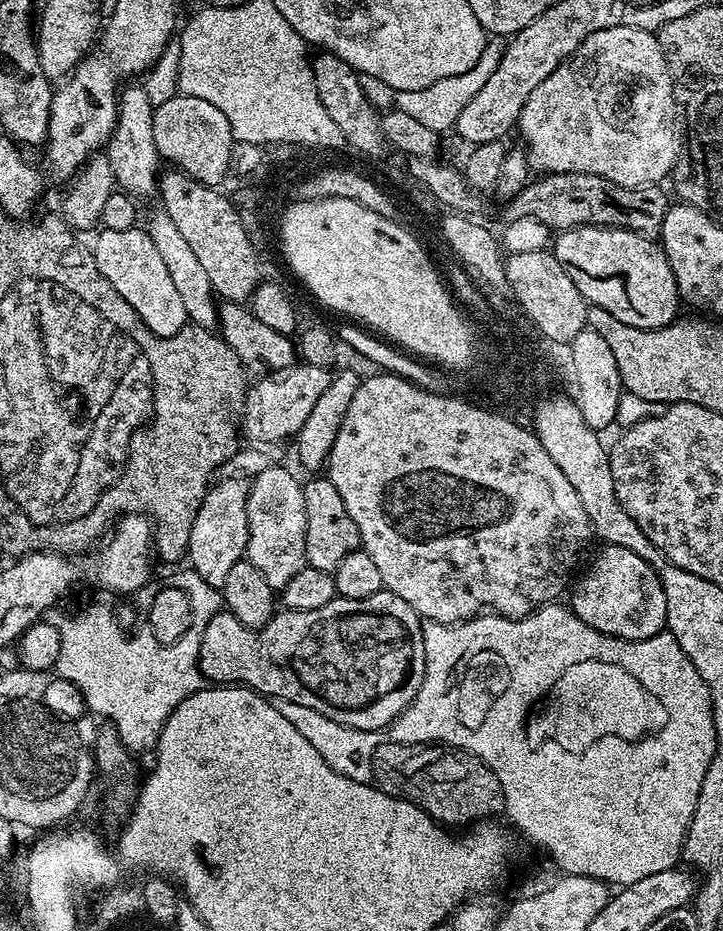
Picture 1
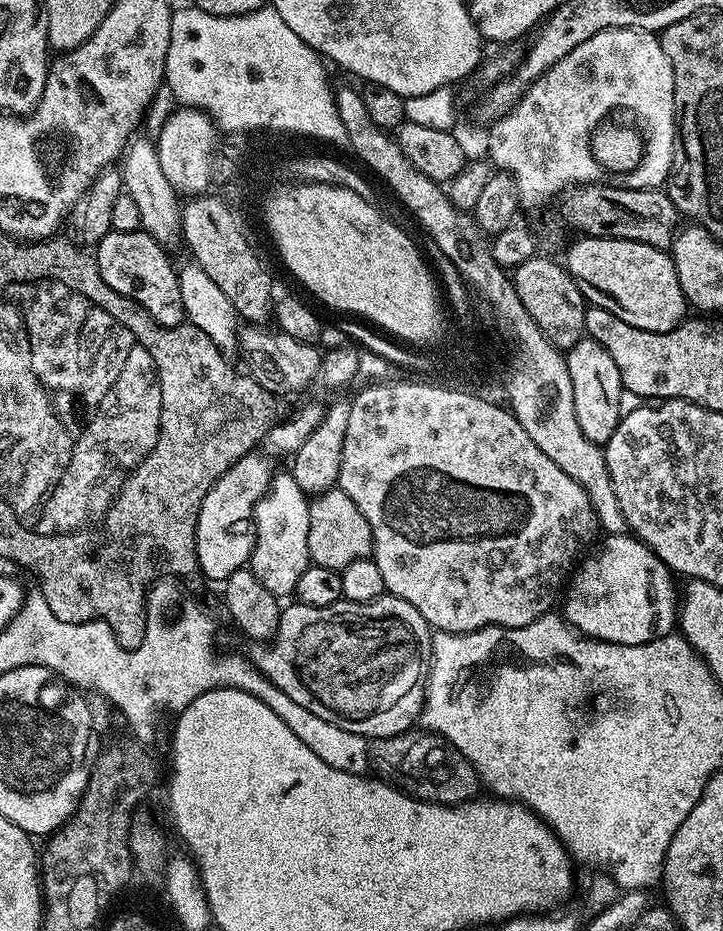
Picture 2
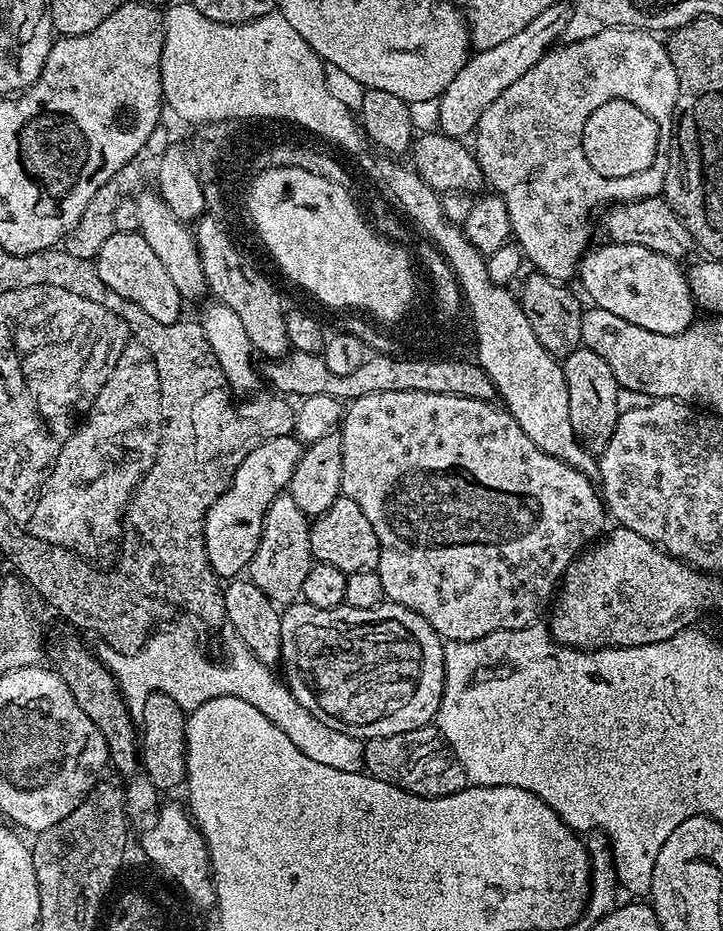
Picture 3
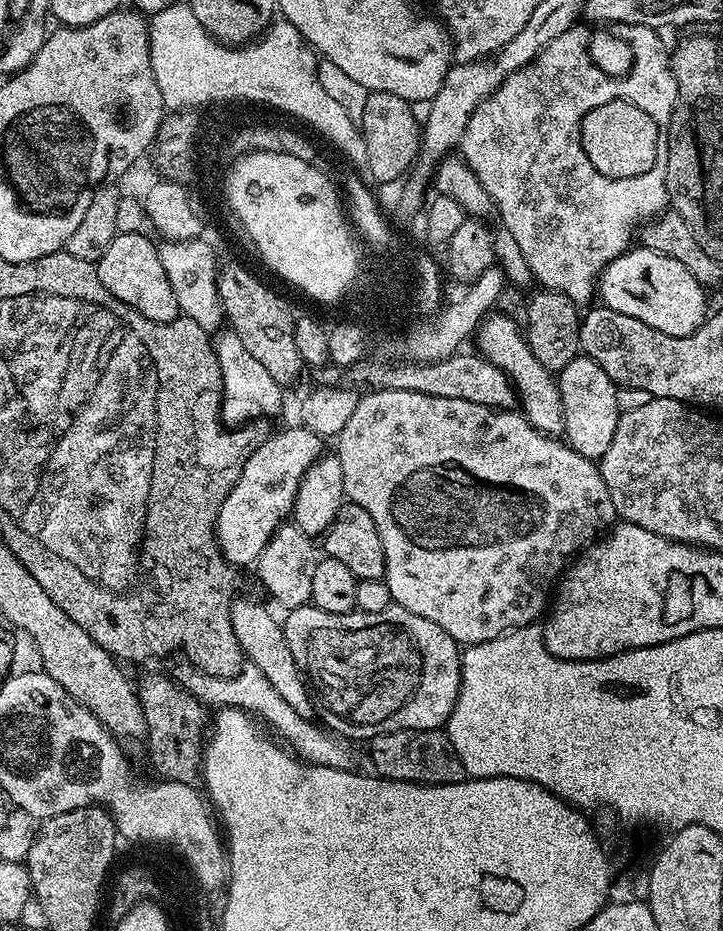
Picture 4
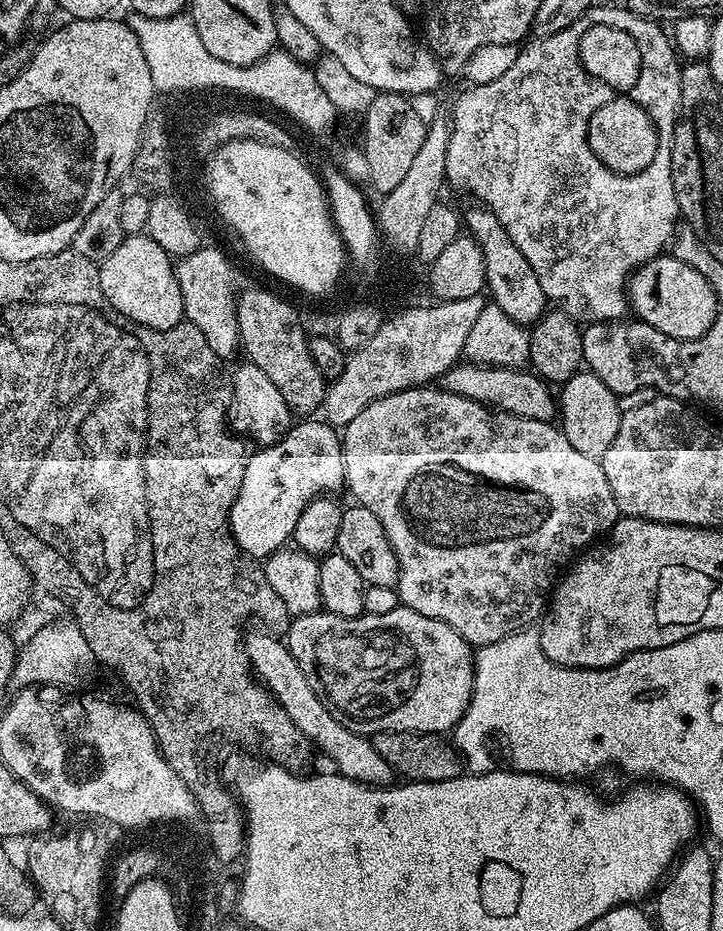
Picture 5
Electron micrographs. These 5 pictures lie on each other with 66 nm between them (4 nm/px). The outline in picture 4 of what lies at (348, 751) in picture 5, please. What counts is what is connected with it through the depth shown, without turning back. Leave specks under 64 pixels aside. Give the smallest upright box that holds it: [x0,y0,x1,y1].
[230,594,313,717]

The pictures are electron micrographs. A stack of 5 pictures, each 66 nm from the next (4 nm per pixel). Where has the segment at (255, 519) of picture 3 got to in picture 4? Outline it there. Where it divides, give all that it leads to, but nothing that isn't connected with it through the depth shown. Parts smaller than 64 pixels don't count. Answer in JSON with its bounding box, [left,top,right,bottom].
[216,427,325,566]

